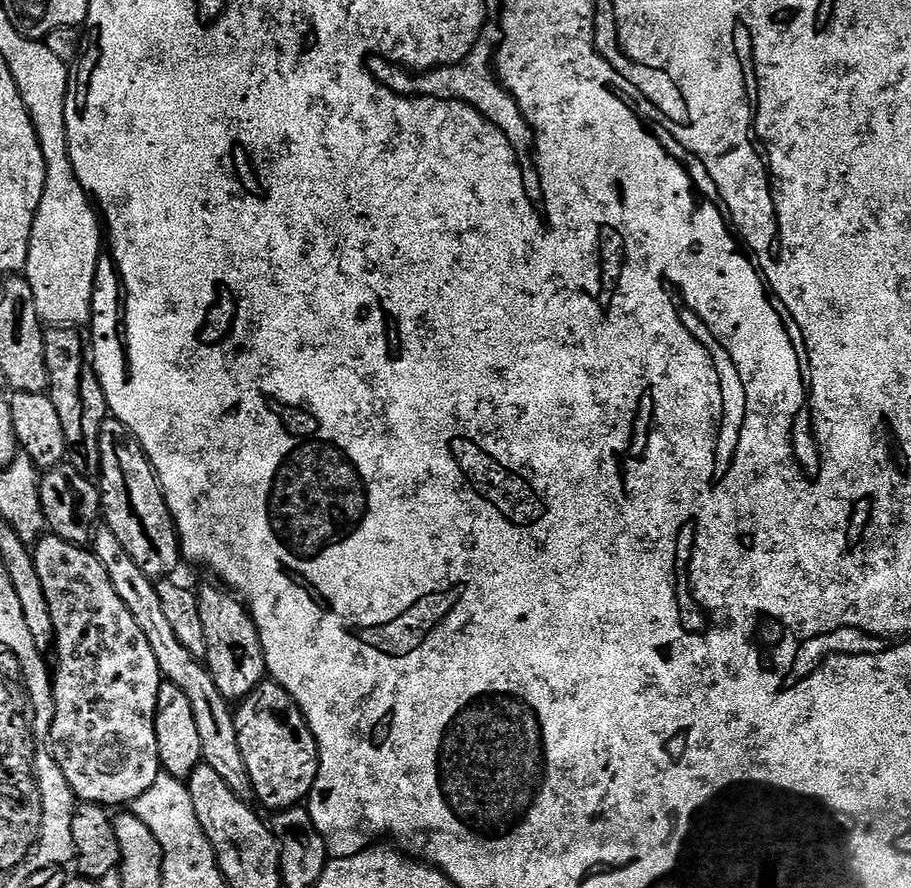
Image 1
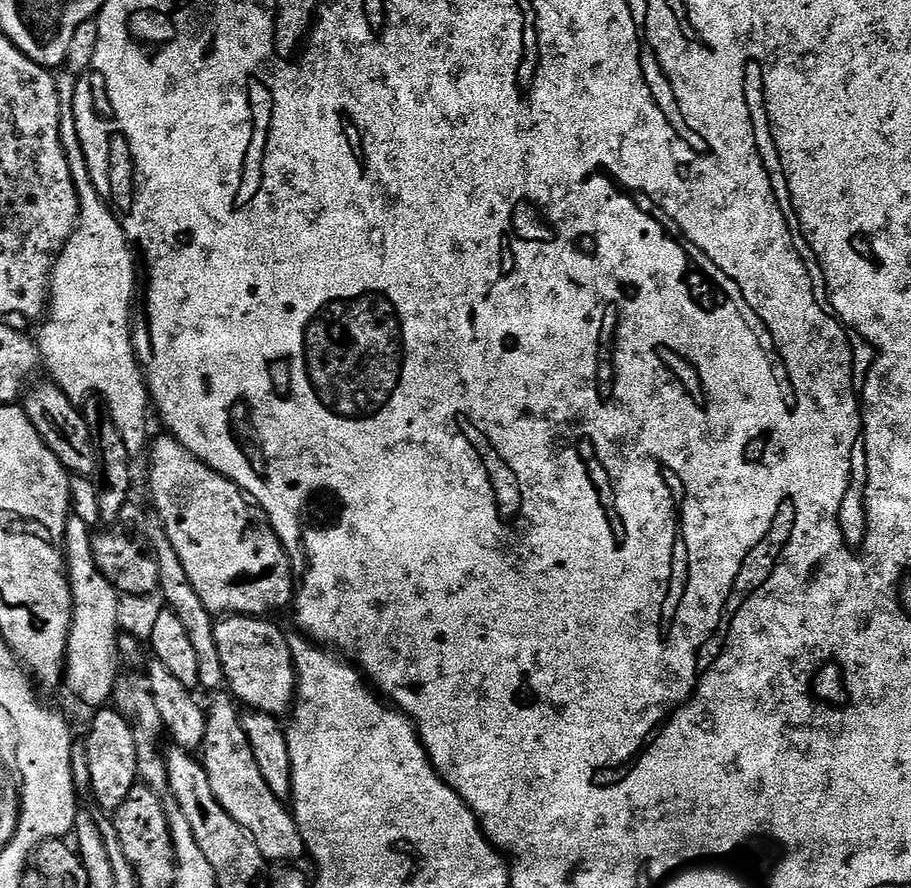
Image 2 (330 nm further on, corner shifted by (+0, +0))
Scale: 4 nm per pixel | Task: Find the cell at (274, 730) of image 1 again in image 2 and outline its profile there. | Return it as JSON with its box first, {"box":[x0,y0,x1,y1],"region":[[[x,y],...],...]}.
{"box":[214,614,298,718],"region":[[[228,614],[223,618],[217,619],[215,621],[216,629],[214,630],[214,642],[218,642],[218,658],[222,658],[222,670],[224,671],[224,679],[226,681],[227,687],[230,689],[231,695],[235,697],[241,705],[247,706],[249,709],[255,710],[257,712],[265,712],[271,716],[277,718],[284,718],[291,713],[294,707],[294,701],[296,699],[296,685],[298,683],[296,679],[296,664],[292,661],[292,651],[288,645],[288,636],[286,632],[283,632],[276,624],[271,624],[271,619],[261,618],[256,614]]]}

